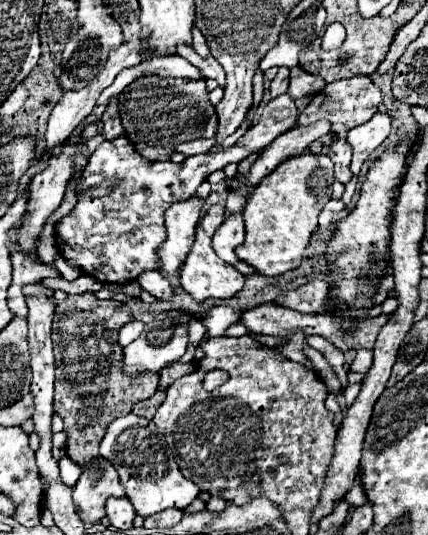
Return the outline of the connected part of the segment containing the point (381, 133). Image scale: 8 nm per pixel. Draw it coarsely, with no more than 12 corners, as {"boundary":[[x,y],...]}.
{"boundary":[[385,112],[347,134],[351,144],[352,179],[343,202],[356,190],[361,164],[389,136],[391,116]]}

